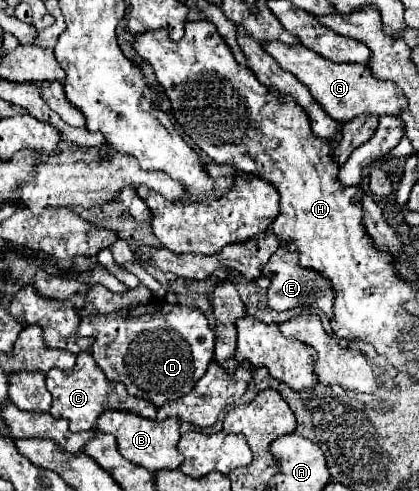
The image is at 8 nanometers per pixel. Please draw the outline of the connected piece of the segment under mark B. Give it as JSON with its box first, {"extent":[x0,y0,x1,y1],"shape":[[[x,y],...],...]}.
{"extent":[97,409,183,473],"shape":[[[105,409],[97,419],[97,427],[103,433],[115,435],[119,453],[131,463],[145,467],[151,473],[161,469],[179,469],[179,465],[183,463],[183,455],[177,451],[177,441],[181,437],[179,425],[181,425],[179,419],[153,421],[153,419],[139,417],[135,413],[131,415],[131,411],[119,411],[119,409]]]}

